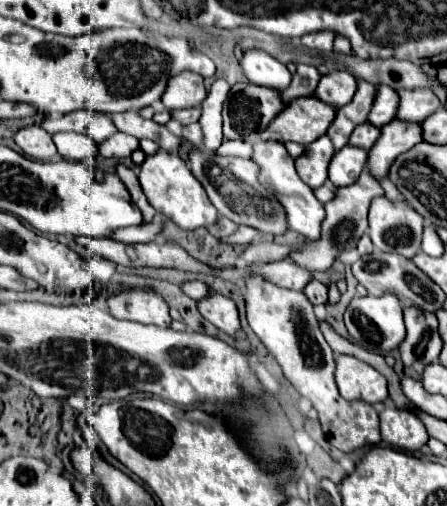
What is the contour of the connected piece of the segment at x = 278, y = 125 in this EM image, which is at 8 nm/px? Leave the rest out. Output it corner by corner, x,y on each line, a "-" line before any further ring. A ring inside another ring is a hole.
303,96
289,102
289,106
269,124
265,132
261,132
263,140
277,140
277,142
297,142
309,146
317,138
321,138
331,120
335,118
335,108
327,106
325,102

